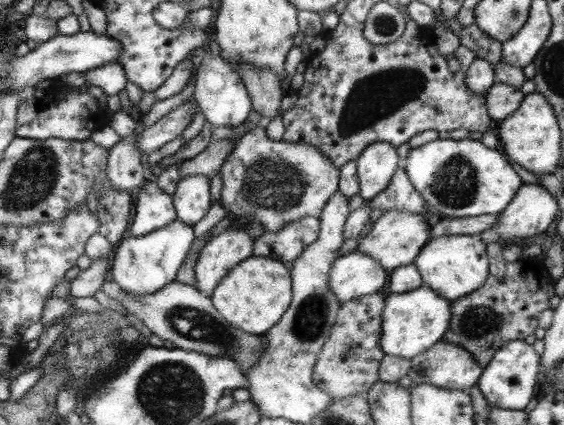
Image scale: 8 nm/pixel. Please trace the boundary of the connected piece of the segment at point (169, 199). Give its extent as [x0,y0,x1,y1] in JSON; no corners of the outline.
[130,182,177,236]

